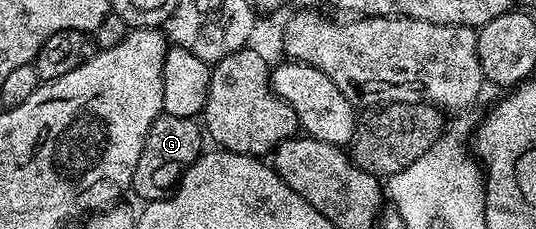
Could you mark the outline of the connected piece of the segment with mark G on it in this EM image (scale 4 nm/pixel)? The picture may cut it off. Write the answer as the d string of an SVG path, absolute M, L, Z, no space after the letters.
M165 114L157 116L148 130L144 150L140 150L140 162L136 162L136 170L132 174L132 192L142 202L166 199L182 181L182 175L202 155L202 136L204 140L204 132L197 119L176 118Z

